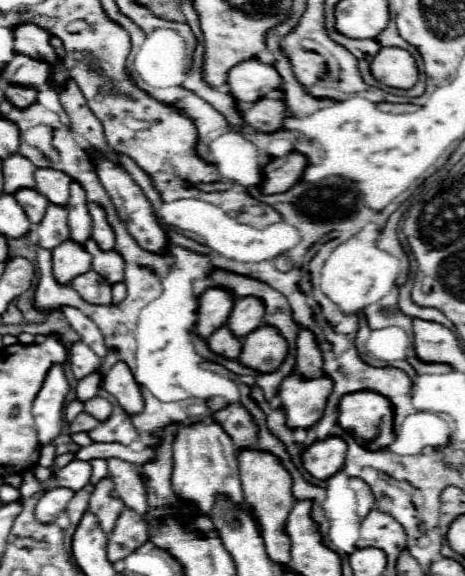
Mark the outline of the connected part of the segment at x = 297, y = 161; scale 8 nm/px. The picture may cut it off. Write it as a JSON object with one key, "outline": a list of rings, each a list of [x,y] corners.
{"outline":[[[290,152],[280,158],[272,158],[262,170],[262,194],[280,194],[298,184],[306,168],[306,158],[298,152]]]}

